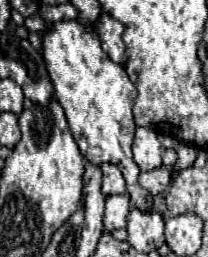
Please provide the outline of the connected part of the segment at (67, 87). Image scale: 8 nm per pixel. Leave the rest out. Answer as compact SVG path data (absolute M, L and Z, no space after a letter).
M62 19L56 23L46 23L46 33L42 35L42 55L54 87L54 99L62 105L74 141L80 153L88 161L110 161L120 167L130 201L142 209L150 211L148 193L138 185L138 165L132 159L132 139L134 139L134 119L132 105L136 87L128 79L122 65L110 61L110 57L100 47L100 37L94 27L86 27L76 19Z

